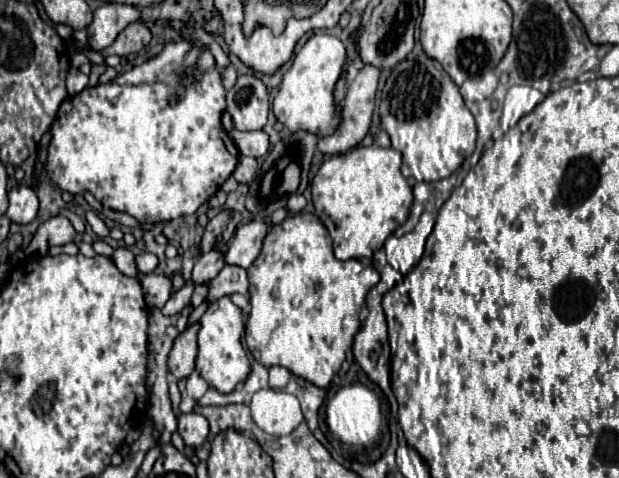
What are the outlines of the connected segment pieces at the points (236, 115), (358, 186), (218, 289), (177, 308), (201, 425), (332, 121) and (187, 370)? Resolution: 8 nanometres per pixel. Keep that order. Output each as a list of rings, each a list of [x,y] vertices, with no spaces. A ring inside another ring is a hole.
[[[239,76],[237,84],[227,90],[227,112],[235,130],[263,130],[269,114],[269,94],[263,82],[253,76]]]
[[[375,144],[369,148],[357,146],[323,162],[311,182],[311,193],[315,214],[331,236],[335,258],[371,258],[405,224],[413,204],[413,192],[399,168],[401,154]]]
[[[225,266],[219,276],[215,276],[215,280],[209,282],[209,292],[205,296],[205,300],[217,302],[223,296],[231,296],[231,294],[247,294],[249,290],[249,282],[247,282],[247,272],[239,266]]]
[[[187,280],[185,286],[167,300],[167,304],[161,308],[161,312],[163,314],[179,314],[189,304],[191,294],[193,294],[193,284],[191,284],[191,280]]]
[[[197,412],[179,414],[177,422],[179,422],[179,434],[185,440],[185,444],[189,444],[193,448],[199,448],[207,440],[209,424],[201,414],[197,414]]]
[[[313,34],[303,48],[295,54],[291,68],[285,72],[281,88],[273,100],[273,114],[277,122],[281,122],[289,132],[311,132],[317,138],[331,136],[343,116],[343,106],[335,102],[335,86],[343,76],[343,68],[347,62],[345,42],[331,34]]]
[[[199,324],[187,328],[181,336],[175,338],[173,350],[169,352],[167,366],[169,366],[169,372],[171,372],[177,380],[187,378],[187,376],[193,372],[193,368],[195,368],[197,330],[199,330]]]

